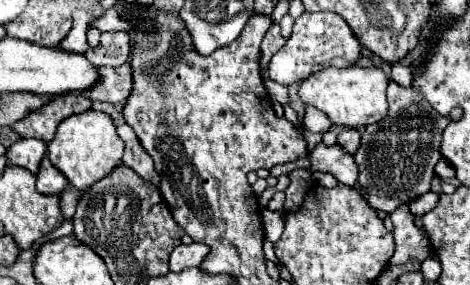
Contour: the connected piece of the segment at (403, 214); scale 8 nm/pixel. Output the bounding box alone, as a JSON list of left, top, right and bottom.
[391,203,431,265]

